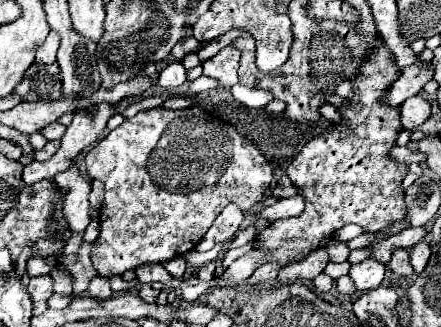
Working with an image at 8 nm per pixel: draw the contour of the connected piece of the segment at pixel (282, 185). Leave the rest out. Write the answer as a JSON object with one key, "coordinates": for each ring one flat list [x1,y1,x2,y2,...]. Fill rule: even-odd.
{"coordinates":[[281,176,275,182,275,186,271,188,271,196,275,196,275,198,289,198,293,194,297,194,297,188,291,184,291,180,287,176]]}

